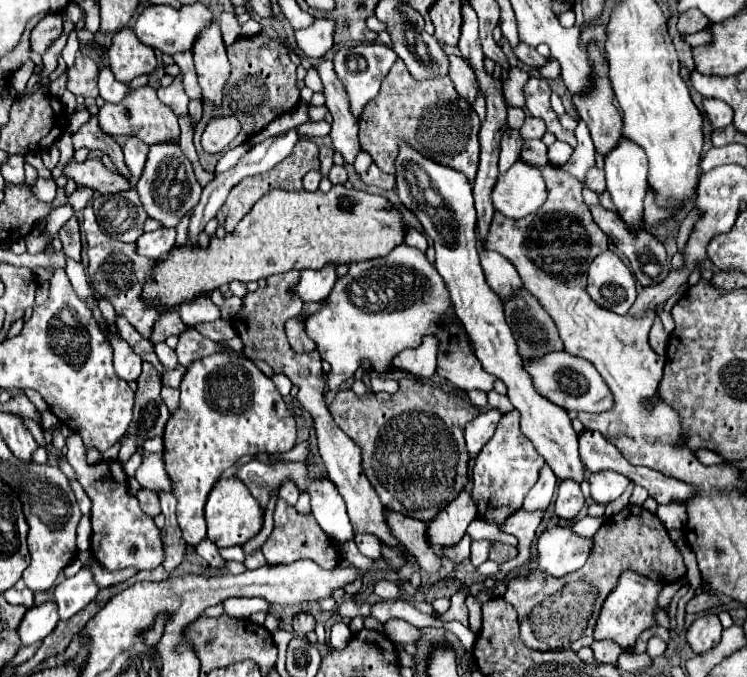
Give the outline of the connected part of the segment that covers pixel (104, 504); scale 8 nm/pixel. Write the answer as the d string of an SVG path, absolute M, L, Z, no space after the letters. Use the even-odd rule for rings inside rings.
M73 433L67 439L67 461L73 465L77 473L77 481L83 485L85 493L89 495L93 507L91 507L91 553L109 571L115 569L125 569L125 567L135 567L135 569L155 569L163 563L165 559L165 549L161 541L161 531L155 527L153 519L145 515L139 507L139 501L129 495L127 489L127 475L123 467L117 461L103 461L97 465L89 465L85 461L87 449L77 433ZM119 471L119 483L113 479L115 473Z

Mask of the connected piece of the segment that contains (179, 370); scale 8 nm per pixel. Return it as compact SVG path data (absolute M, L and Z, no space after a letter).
M177 365L175 371L165 371L165 373L163 373L161 383L167 385L167 387L179 387L179 383L181 383L181 379L183 379L183 373L185 373L185 367L183 367L183 365Z

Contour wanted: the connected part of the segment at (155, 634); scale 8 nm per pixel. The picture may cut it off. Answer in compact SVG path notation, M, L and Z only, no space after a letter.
M161 615L161 617L157 617L157 621L155 621L155 627L153 629L149 629L147 633L145 633L145 643L147 645L157 645L159 643L159 637L161 637L161 633L163 633L163 623L165 623L165 615Z

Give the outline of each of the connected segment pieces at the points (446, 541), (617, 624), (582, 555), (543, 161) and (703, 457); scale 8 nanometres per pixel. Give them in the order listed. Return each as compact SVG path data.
M463 491L435 521L429 521L427 537L431 537L433 545L457 545L461 537L465 535L467 525L475 519L475 501L471 501L471 495Z
M635 571L623 573L617 589L613 589L611 595L607 597L607 601L603 603L603 609L601 609L597 625L595 625L595 639L599 639L599 641L611 639L617 645L621 645L623 649L635 645L637 637L643 631L657 625L655 623L655 609L659 607L657 597L659 597L661 589L663 589L663 583L659 583L659 581L651 581L651 579L647 579Z
M551 527L537 541L539 569L563 577L581 569L591 555L593 537L581 537L567 527Z
M533 139L533 141L525 141L523 149L521 149L521 157L525 157L525 161L535 163L535 165L543 165L543 167L555 167L551 165L549 157L547 157L547 147L543 141Z
M699 449L697 451L699 461L703 461L705 465L715 465L715 463L725 463L725 459L721 455L717 455L715 451L707 451L707 449Z

